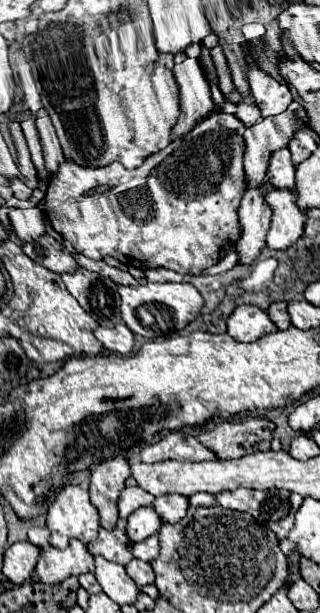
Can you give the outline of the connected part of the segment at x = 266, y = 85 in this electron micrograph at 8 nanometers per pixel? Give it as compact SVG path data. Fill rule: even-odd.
M247 51L247 63L249 63L249 83L251 83L251 95L255 97L257 107L261 109L263 117L279 115L283 113L289 103L293 101L293 95L289 91L289 85L283 85L281 81L273 79L265 71L261 71L253 57Z

